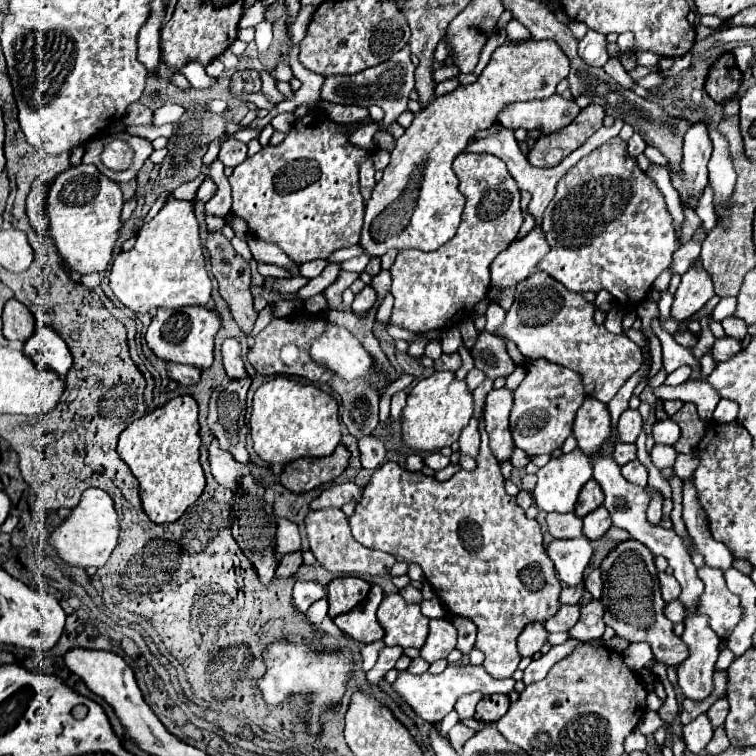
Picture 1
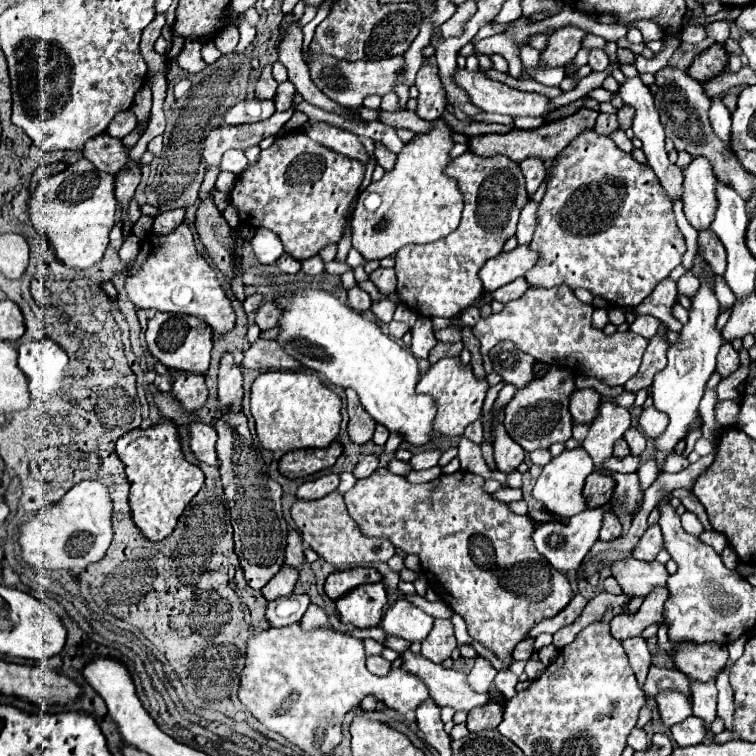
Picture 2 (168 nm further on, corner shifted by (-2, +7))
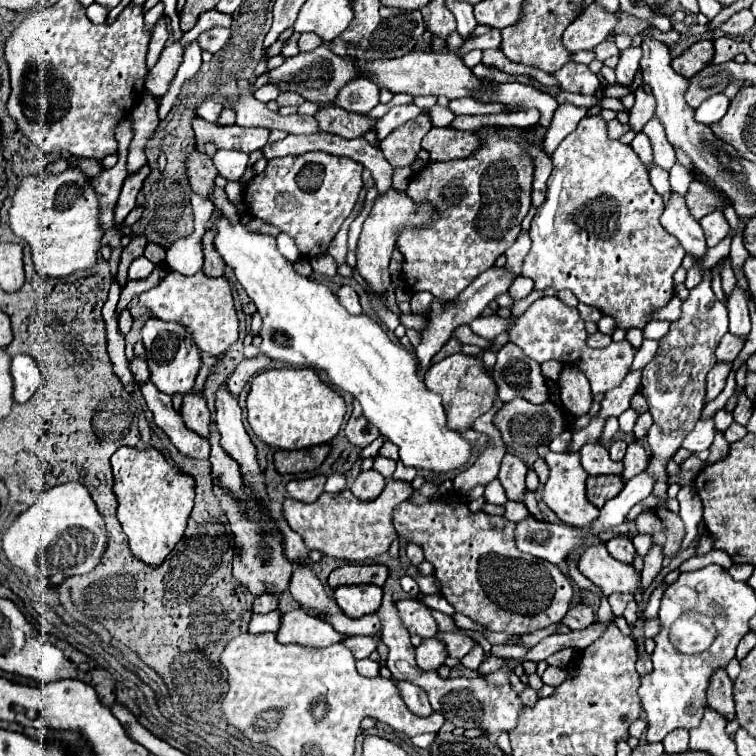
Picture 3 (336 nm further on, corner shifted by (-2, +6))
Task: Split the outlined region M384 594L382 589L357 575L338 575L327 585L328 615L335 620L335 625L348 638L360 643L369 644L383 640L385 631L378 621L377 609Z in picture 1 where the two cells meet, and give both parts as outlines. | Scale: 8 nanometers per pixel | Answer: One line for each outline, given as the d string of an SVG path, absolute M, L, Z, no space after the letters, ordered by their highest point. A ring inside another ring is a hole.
M338 575L327 585L328 615L335 620L338 615L352 611L368 595L370 587L366 577Z
M371 584L368 595L357 607L335 618L336 627L348 638L360 643L369 644L383 640L385 631L377 617L377 609L383 596L382 589Z

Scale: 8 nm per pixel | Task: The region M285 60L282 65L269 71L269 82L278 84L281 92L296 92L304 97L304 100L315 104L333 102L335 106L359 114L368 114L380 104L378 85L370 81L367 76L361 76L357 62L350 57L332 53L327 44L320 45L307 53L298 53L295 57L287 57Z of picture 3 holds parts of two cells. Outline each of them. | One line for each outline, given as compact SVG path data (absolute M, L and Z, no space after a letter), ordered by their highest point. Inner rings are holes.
M327 44L320 45L307 53L298 53L295 57L287 57L285 60L282 65L269 71L269 82L278 84L281 92L296 92L304 97L304 100L315 104L335 101L342 88L361 76L357 62L350 57L332 53Z
M360 76L358 80L351 81L342 88L333 103L352 113L368 114L380 104L379 91L380 88L376 83L370 81L367 76Z

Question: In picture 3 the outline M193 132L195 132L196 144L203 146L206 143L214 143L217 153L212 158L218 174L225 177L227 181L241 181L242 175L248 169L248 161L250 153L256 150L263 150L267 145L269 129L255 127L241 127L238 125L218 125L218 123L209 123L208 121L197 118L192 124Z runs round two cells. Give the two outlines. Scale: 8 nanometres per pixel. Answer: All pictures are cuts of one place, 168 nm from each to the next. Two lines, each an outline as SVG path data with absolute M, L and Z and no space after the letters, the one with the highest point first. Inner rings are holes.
M202 118L193 121L192 128L195 132L196 144L199 146L214 143L218 150L235 150L247 155L256 150L263 150L271 133L269 129L261 127L218 125Z
M218 150L212 158L218 174L227 181L241 181L248 169L249 155L235 150Z

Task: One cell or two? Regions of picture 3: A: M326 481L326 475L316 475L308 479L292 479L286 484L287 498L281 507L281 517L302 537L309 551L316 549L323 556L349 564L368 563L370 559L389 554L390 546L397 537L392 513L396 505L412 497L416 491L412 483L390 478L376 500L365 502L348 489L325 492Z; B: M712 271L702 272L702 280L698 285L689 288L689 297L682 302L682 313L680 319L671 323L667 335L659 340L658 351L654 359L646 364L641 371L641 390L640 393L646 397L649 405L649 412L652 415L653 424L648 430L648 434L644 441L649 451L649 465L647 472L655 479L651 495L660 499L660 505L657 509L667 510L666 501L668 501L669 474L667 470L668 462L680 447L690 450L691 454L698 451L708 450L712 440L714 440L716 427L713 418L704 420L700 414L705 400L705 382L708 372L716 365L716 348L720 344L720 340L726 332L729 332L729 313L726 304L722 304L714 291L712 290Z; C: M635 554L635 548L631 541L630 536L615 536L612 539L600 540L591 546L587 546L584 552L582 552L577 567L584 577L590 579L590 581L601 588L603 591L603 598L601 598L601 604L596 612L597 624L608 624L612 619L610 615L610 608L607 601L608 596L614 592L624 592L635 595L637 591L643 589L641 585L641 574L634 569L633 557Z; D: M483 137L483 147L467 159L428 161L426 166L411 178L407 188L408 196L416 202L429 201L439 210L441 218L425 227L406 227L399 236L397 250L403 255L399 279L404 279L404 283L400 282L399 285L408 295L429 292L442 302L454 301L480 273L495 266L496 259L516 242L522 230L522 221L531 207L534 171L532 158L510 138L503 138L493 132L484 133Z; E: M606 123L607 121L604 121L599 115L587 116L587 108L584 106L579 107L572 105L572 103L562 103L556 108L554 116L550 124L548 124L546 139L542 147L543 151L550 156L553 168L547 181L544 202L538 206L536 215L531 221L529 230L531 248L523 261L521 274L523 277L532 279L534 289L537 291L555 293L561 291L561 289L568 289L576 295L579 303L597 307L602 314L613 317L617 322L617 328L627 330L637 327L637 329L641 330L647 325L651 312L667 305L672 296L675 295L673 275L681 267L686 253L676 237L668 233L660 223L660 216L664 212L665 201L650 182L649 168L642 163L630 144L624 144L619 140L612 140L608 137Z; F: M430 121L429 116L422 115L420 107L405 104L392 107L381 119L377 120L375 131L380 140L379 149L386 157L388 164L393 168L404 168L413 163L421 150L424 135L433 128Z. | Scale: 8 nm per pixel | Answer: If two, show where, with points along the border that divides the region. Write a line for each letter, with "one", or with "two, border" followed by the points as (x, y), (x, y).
A: two, border (325, 492), (322, 492), (311, 502), (303, 502), (291, 497), (287, 498)
B: two, border (701, 418), (680, 442), (681, 446)
C: two, border (604, 540), (606, 550), (615, 559), (632, 563)
D: one
E: two, border (586, 116), (577, 123), (550, 155)
F: two, border (421, 115), (397, 126), (380, 141)

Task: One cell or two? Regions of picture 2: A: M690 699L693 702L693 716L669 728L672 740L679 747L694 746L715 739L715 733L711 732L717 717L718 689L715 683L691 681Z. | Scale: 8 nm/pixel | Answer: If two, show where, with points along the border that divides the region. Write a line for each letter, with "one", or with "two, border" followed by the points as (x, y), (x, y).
A: two, border (693, 716), (695, 715), (703, 724), (704, 738), (706, 740)

